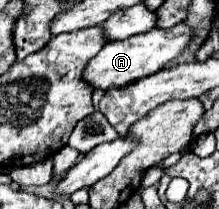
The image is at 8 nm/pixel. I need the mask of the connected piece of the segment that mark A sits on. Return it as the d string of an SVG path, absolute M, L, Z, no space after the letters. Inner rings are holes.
M177 23L171 29L151 29L147 33L139 33L135 37L123 39L123 41L109 41L87 65L85 69L85 79L95 87L95 89L113 89L113 87L123 87L129 85L141 77L153 75L161 71L167 63L175 61L187 47L193 37L193 29L187 23Z

